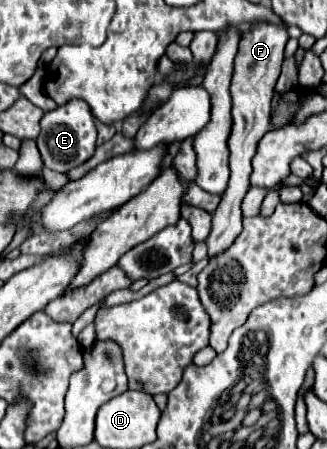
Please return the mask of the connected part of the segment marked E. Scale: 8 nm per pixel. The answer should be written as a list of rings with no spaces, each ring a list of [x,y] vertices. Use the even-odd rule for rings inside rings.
[[[70,100],[56,110],[50,110],[40,120],[42,132],[38,136],[38,150],[42,154],[44,166],[56,172],[68,172],[70,168],[86,162],[96,148],[96,120],[84,100]]]

